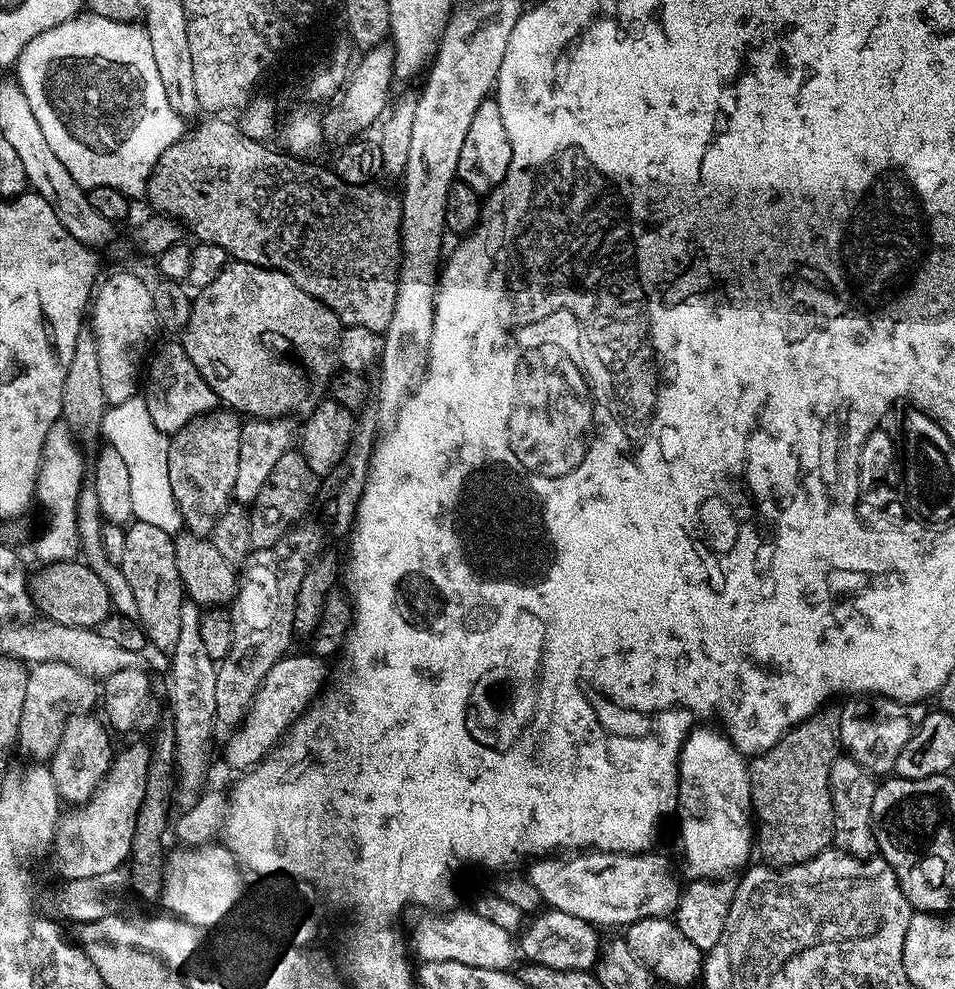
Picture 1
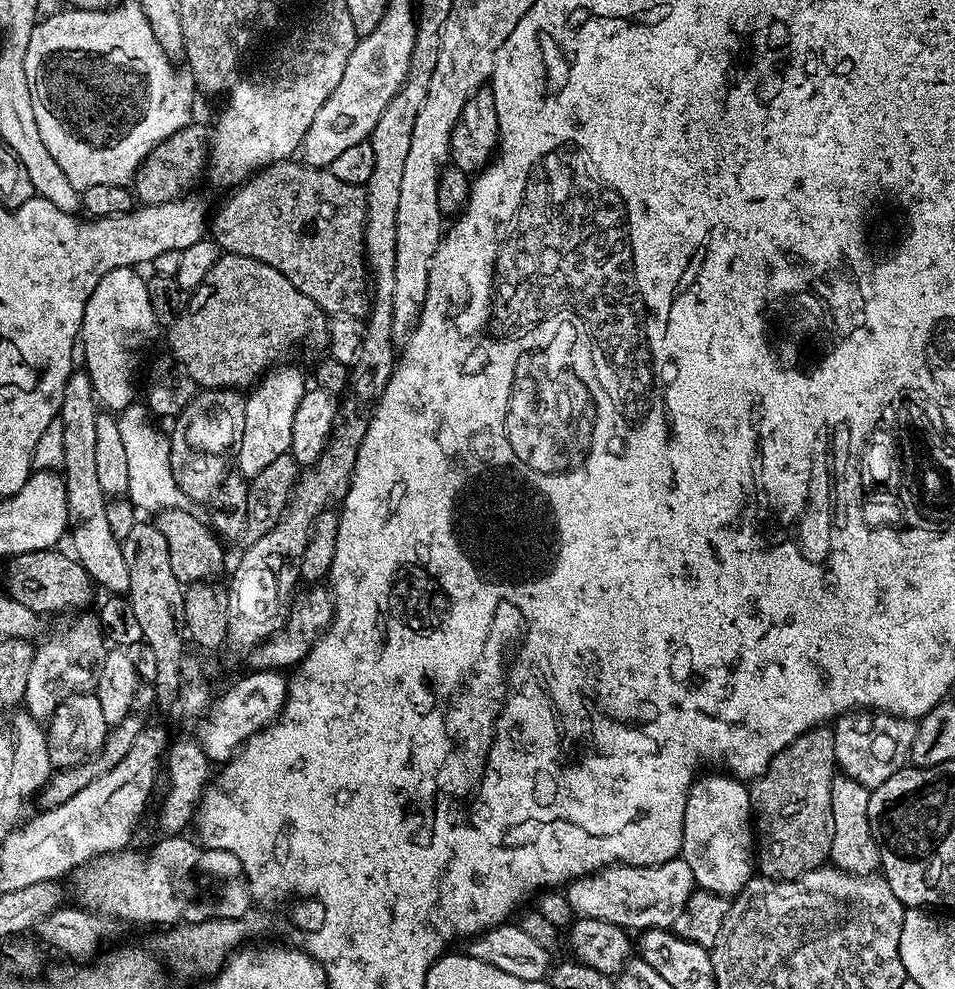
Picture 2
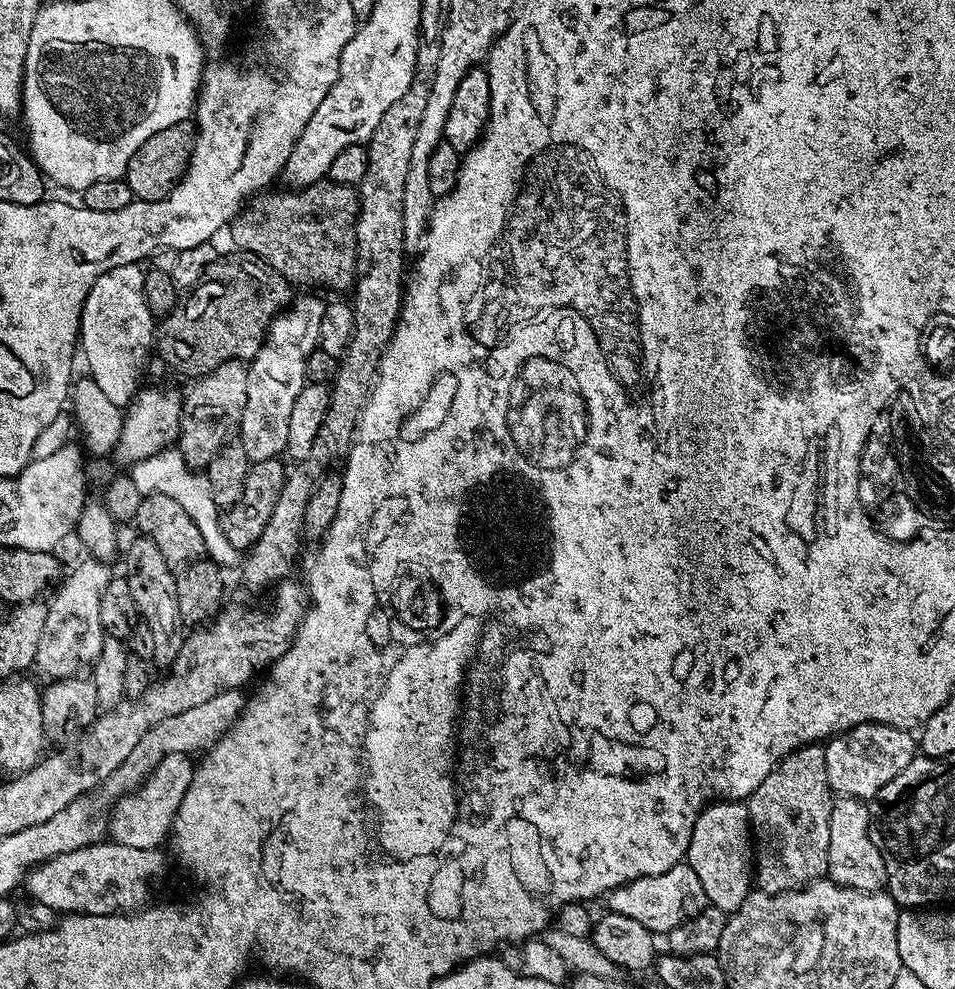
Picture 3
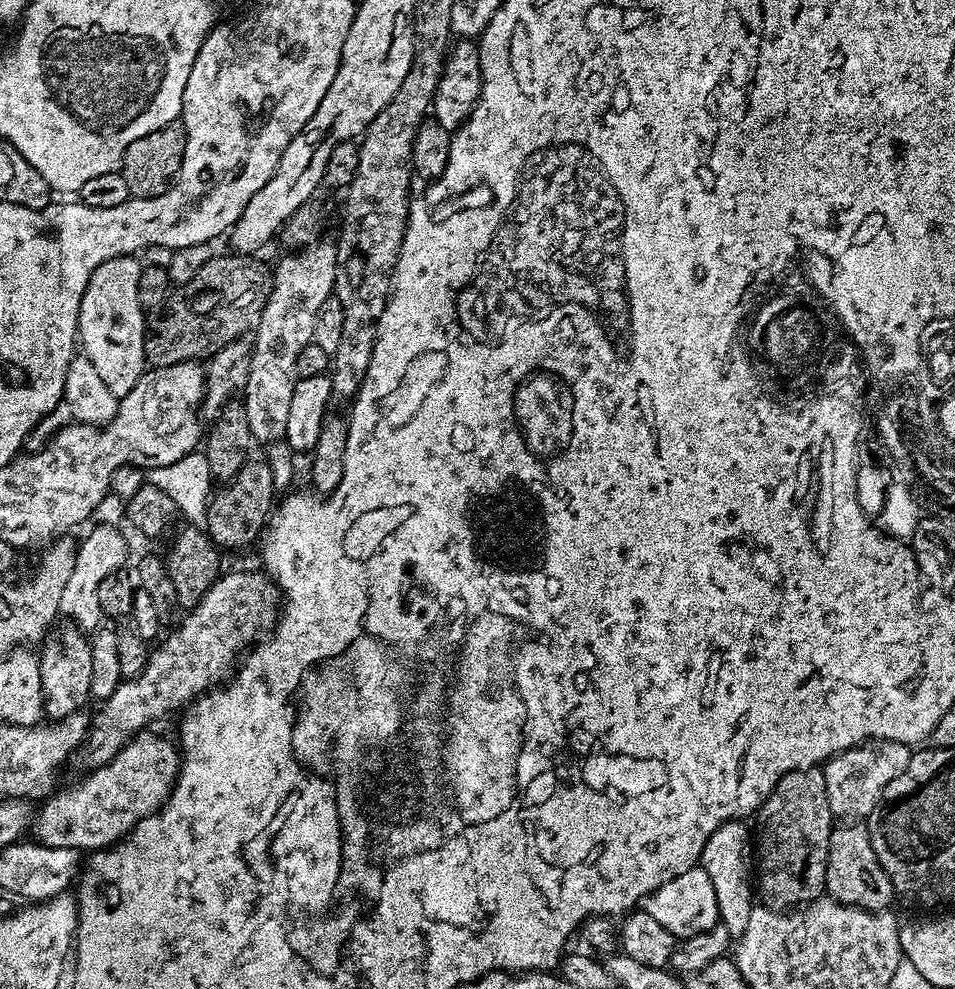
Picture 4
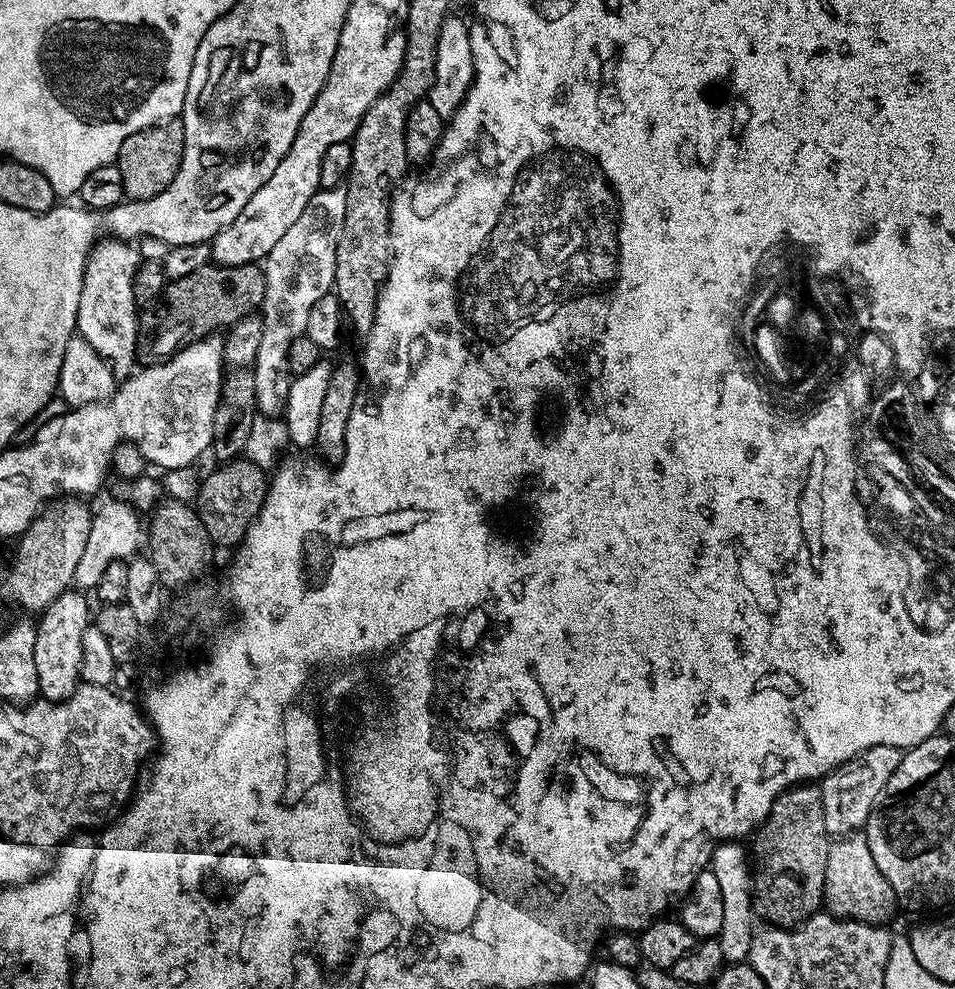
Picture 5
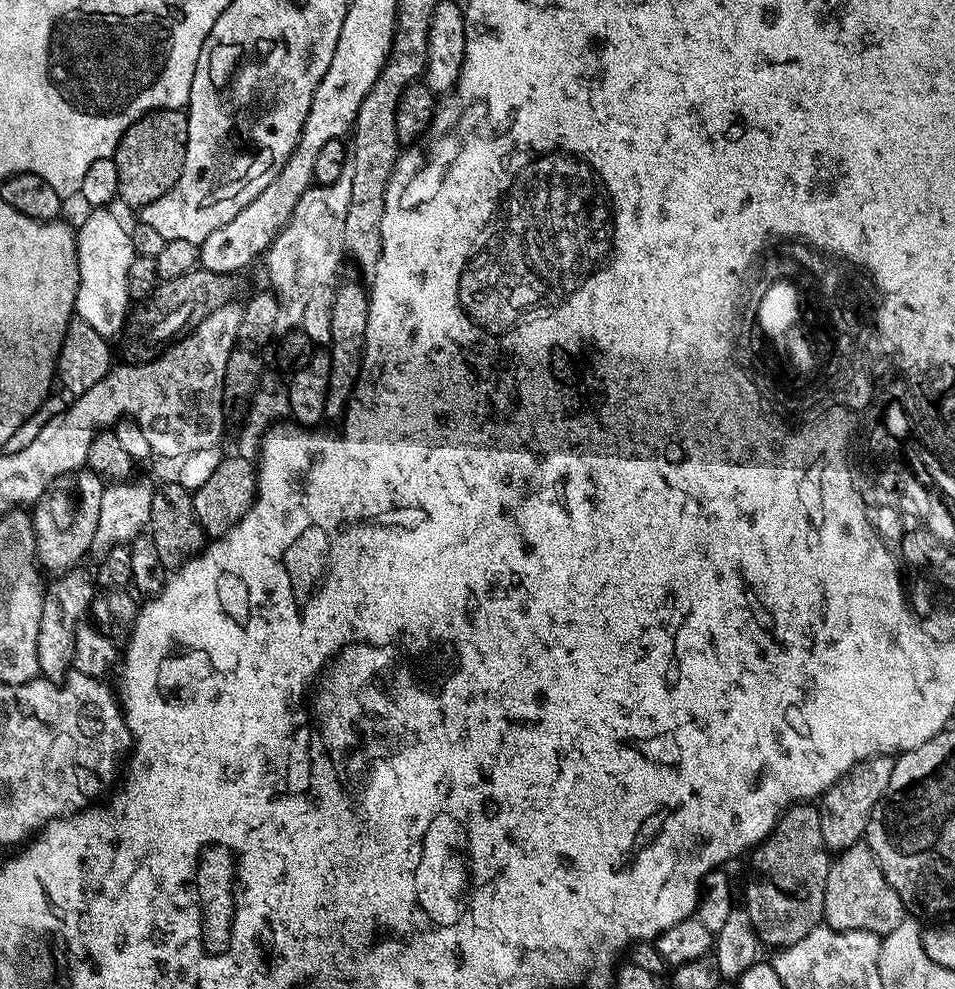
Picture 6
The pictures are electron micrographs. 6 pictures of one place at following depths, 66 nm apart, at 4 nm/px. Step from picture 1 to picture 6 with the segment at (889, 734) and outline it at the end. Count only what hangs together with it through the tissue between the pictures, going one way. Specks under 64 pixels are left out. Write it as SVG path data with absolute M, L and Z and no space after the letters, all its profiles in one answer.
M891 755L872 756L853 766L838 783L830 785L819 797L822 838L829 853L839 854L865 839L870 814L882 794L886 794L886 786L890 786L890 774L894 774L895 765L896 761Z

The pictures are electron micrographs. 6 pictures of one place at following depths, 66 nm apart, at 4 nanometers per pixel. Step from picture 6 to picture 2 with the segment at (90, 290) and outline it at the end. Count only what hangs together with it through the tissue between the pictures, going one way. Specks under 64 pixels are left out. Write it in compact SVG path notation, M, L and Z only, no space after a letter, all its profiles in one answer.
M119 268L118 270L110 270L110 274L106 274L102 278L102 282L98 282L94 286L94 290L88 293L88 301L86 302L86 310L84 311L84 317L82 318L82 326L80 327L80 334L78 337L79 343L82 345L82 352L84 348L84 364L90 382L94 386L94 394L96 395L97 405L101 409L107 410L112 414L119 414L130 407L132 403L137 399L136 396L136 371L140 368L140 363L144 360L144 347L152 340L152 335L158 331L158 325L154 318L154 306L150 306L150 294L148 293L148 280L145 277L139 276L139 271L136 268Z

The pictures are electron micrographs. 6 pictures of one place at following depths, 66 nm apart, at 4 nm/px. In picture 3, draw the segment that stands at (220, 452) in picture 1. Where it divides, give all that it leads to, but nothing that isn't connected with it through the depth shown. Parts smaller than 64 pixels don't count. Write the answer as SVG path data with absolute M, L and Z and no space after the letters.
M227 360L222 362L222 366L218 366L210 374L199 377L195 381L196 384L187 393L182 396L180 405L180 439L178 447L180 453L184 455L184 461L188 467L193 470L204 470L212 458L218 455L222 445L229 439L228 431L235 429L242 418L242 410L246 406L246 378L248 377L248 369L243 360Z

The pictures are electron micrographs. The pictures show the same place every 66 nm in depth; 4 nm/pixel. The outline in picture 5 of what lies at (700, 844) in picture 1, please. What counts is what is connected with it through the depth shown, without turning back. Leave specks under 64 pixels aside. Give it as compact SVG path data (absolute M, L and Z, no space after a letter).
M740 842L717 843L712 850L710 870L714 878L718 878L718 890L722 894L722 930L718 939L724 959L728 964L747 961L752 940L758 931L758 917L752 905L754 868L745 845Z

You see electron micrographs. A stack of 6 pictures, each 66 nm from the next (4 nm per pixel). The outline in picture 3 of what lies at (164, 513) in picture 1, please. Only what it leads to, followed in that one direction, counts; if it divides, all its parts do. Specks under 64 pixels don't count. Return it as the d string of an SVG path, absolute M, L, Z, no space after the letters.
M179 447L166 448L150 458L139 460L137 464L131 465L130 475L134 480L134 485L144 496L166 494L166 498L174 498L174 502L178 502L178 506L182 506L182 510L186 514L190 514L190 518L194 518L194 526L198 526L198 530L202 534L207 559L212 560L221 570L241 567L241 549L234 547L226 539L226 534L222 534L220 526L222 512L211 497L210 482L207 481L203 471L188 467Z

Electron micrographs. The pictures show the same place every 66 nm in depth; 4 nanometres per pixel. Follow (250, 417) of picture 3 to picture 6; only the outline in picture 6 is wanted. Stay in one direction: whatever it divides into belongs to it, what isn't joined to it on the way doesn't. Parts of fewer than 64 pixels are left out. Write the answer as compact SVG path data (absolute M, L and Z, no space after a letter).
M345 166L330 186L316 184L308 188L306 194L298 198L298 206L294 206L287 224L263 257L262 264L268 267L268 280L272 283L270 288L278 302L276 326L281 333L299 329L302 313L314 290L329 287L337 279L340 259L346 256L344 235L346 210L350 210L350 182L354 182L354 170Z

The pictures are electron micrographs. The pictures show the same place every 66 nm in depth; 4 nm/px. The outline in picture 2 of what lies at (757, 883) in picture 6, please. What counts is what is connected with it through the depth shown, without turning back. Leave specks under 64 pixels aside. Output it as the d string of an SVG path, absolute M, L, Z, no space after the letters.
M817 726L785 746L768 769L751 781L754 860L759 875L770 880L793 880L829 863L834 839L830 790L837 772L832 729Z

